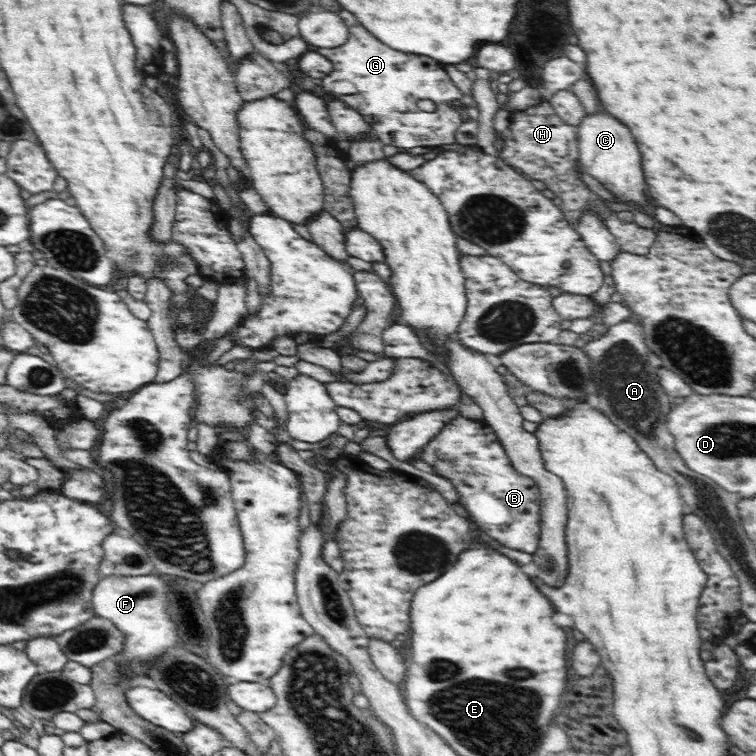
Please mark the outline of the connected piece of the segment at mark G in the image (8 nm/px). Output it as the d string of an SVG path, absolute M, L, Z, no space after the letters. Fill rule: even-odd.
M346 10L340 14L340 18L350 30L348 42L336 48L316 48L318 54L333 63L333 71L318 86L319 92L346 100L346 104L350 104L352 109L358 108L358 112L362 112L365 117L366 124L374 128L373 132L376 132L378 139L388 146L403 149L417 146L432 148L456 143L456 132L463 123L458 100L464 98L464 95L454 85L448 72L434 60L388 48L383 42L370 36L370 32L366 32L366 28L362 28L358 20ZM338 80L354 84L354 92L340 96L340 90L334 90L334 84L338 84ZM424 98L432 100L436 105L433 112L420 110L416 106L418 100Z

